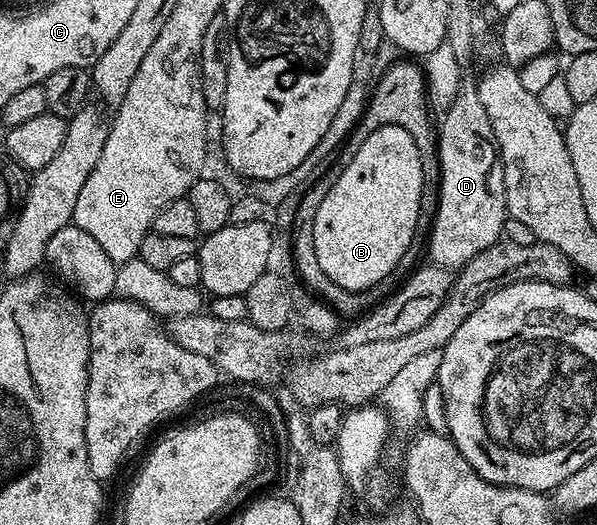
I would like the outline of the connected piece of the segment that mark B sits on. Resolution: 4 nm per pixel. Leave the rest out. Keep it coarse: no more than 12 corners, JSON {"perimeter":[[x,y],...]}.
{"perimeter":[[377,128],[311,219],[346,290],[392,277],[421,226],[422,162]]}

